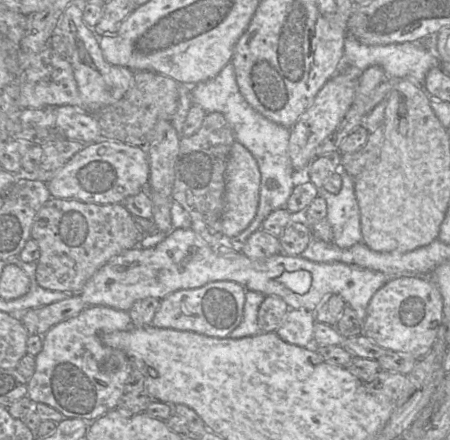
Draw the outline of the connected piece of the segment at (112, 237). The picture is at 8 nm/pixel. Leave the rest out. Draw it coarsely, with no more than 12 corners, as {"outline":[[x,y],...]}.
{"outline":[[51,198],[36,281],[79,293],[144,233],[122,203]]}

